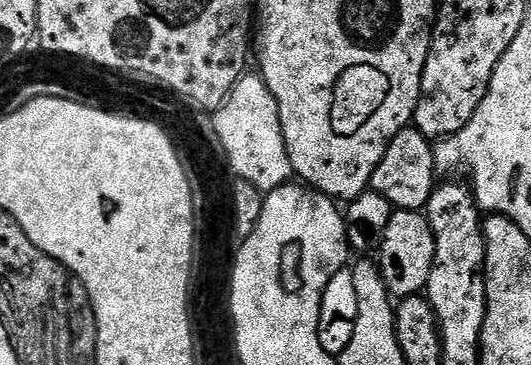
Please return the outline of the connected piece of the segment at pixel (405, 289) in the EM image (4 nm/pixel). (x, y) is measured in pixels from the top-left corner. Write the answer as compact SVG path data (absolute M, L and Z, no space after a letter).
M395 209L394 215L388 220L388 228L380 236L380 242L382 251L376 257L376 262L386 282L386 289L399 299L421 295L428 284L436 256L436 240L425 213Z

